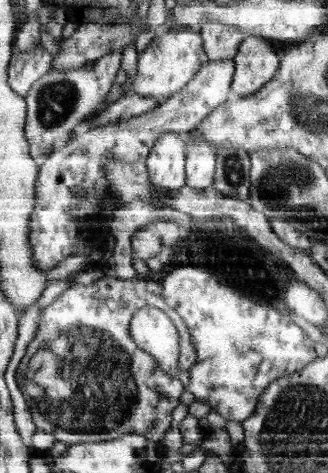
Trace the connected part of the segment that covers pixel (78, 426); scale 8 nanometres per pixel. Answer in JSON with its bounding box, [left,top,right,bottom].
[17,277,197,447]

